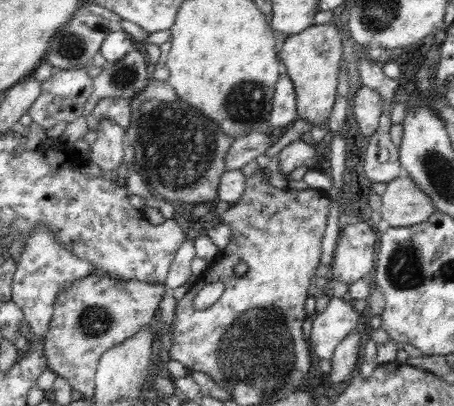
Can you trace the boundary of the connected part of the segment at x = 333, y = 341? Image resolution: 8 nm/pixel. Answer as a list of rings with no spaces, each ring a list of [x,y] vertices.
[[[331,297],[327,309],[314,319],[312,347],[318,357],[333,361],[340,346],[358,329],[358,309],[349,297]]]

